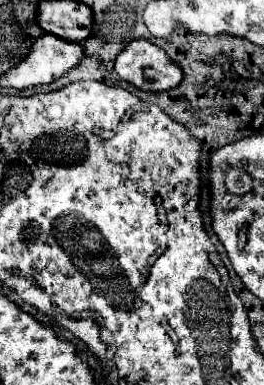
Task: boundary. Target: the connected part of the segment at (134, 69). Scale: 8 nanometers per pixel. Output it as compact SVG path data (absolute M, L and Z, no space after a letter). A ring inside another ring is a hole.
M133 40L115 58L115 72L121 80L145 92L165 92L175 88L183 72L169 56L147 40Z

